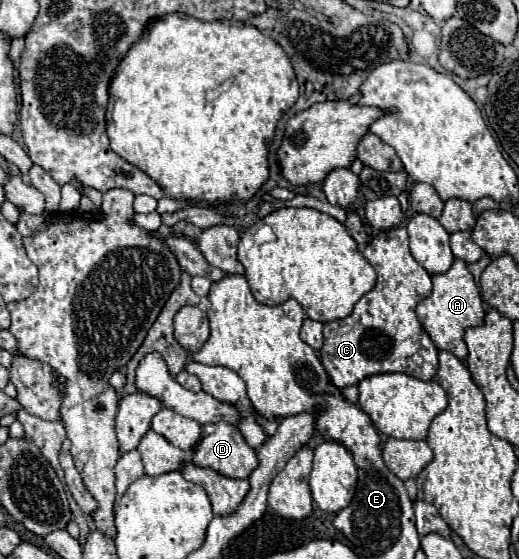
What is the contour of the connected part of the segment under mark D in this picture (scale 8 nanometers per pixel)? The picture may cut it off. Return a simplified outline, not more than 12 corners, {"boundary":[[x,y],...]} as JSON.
{"boundary":[[204,425],[192,463],[248,479],[256,451],[238,427]]}

